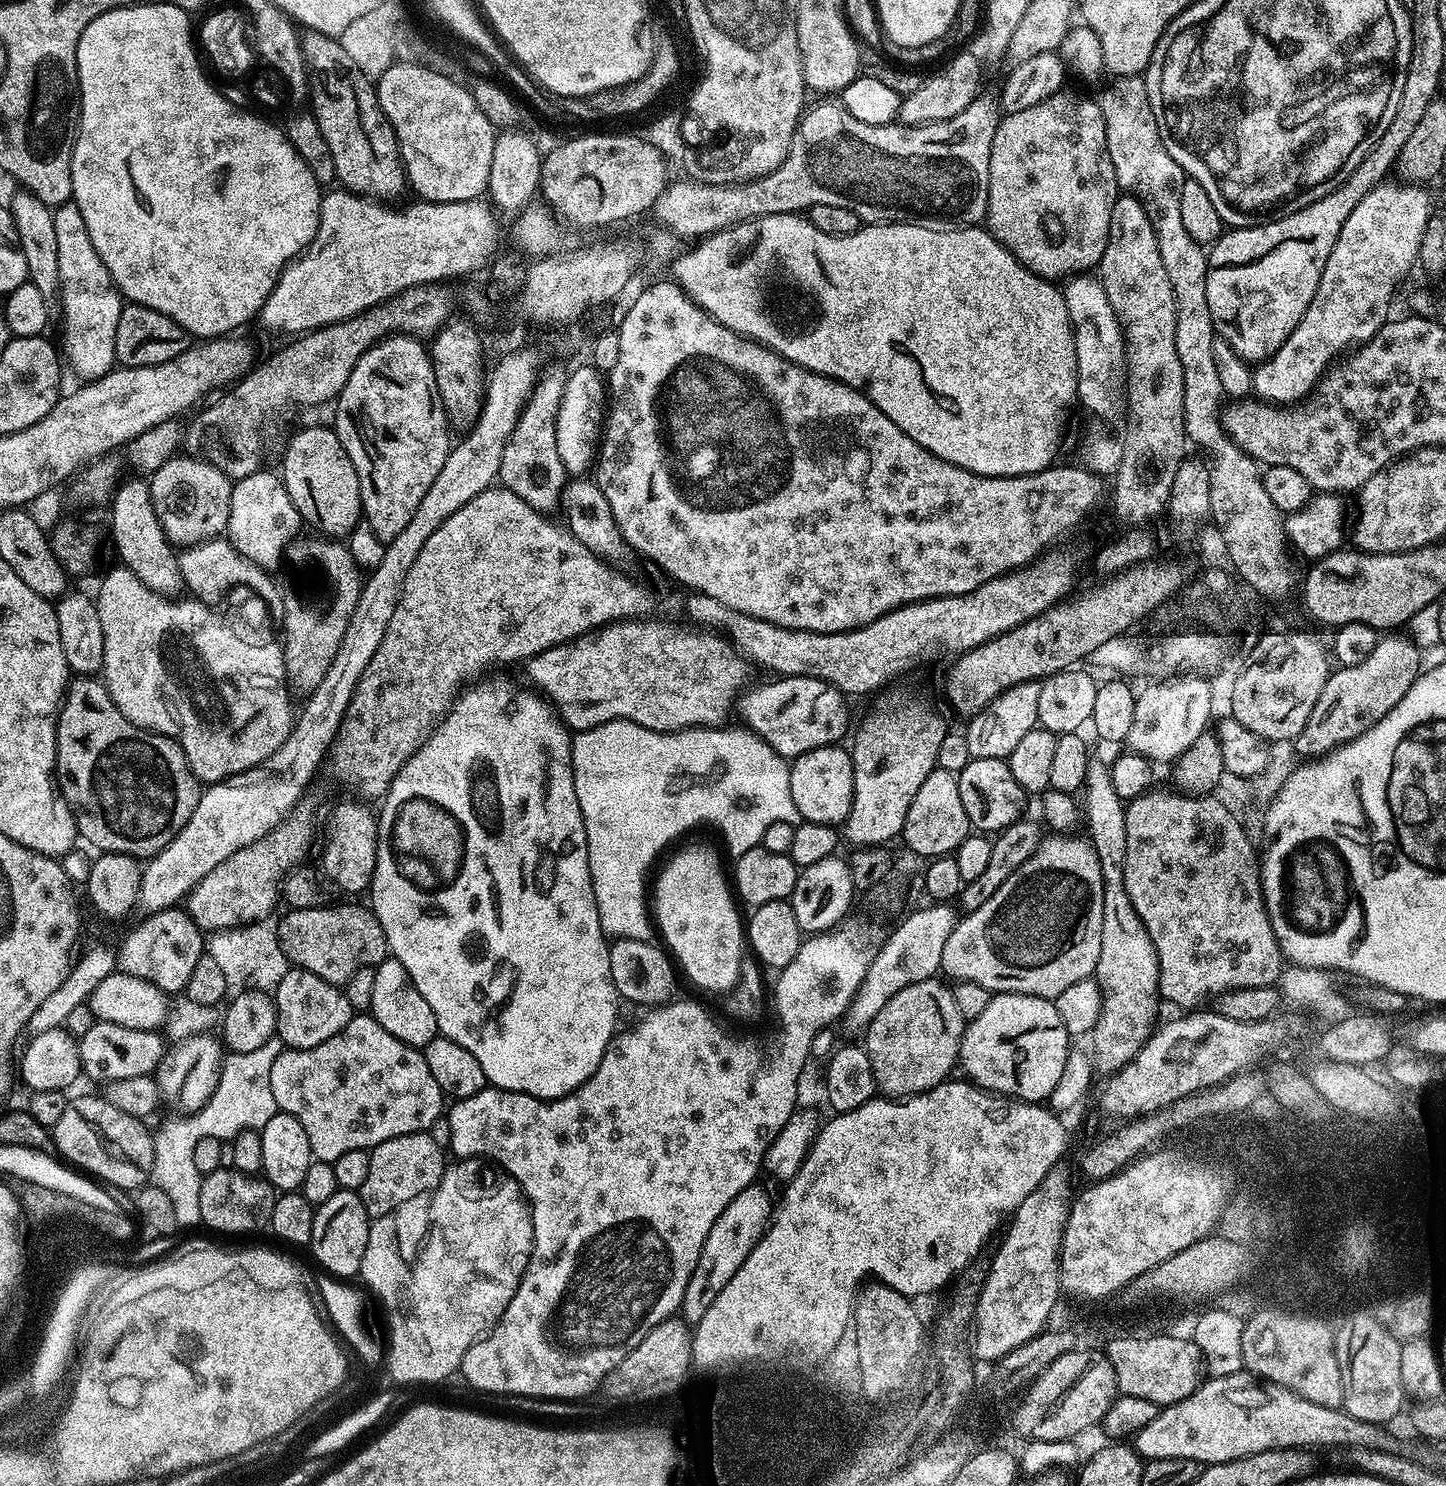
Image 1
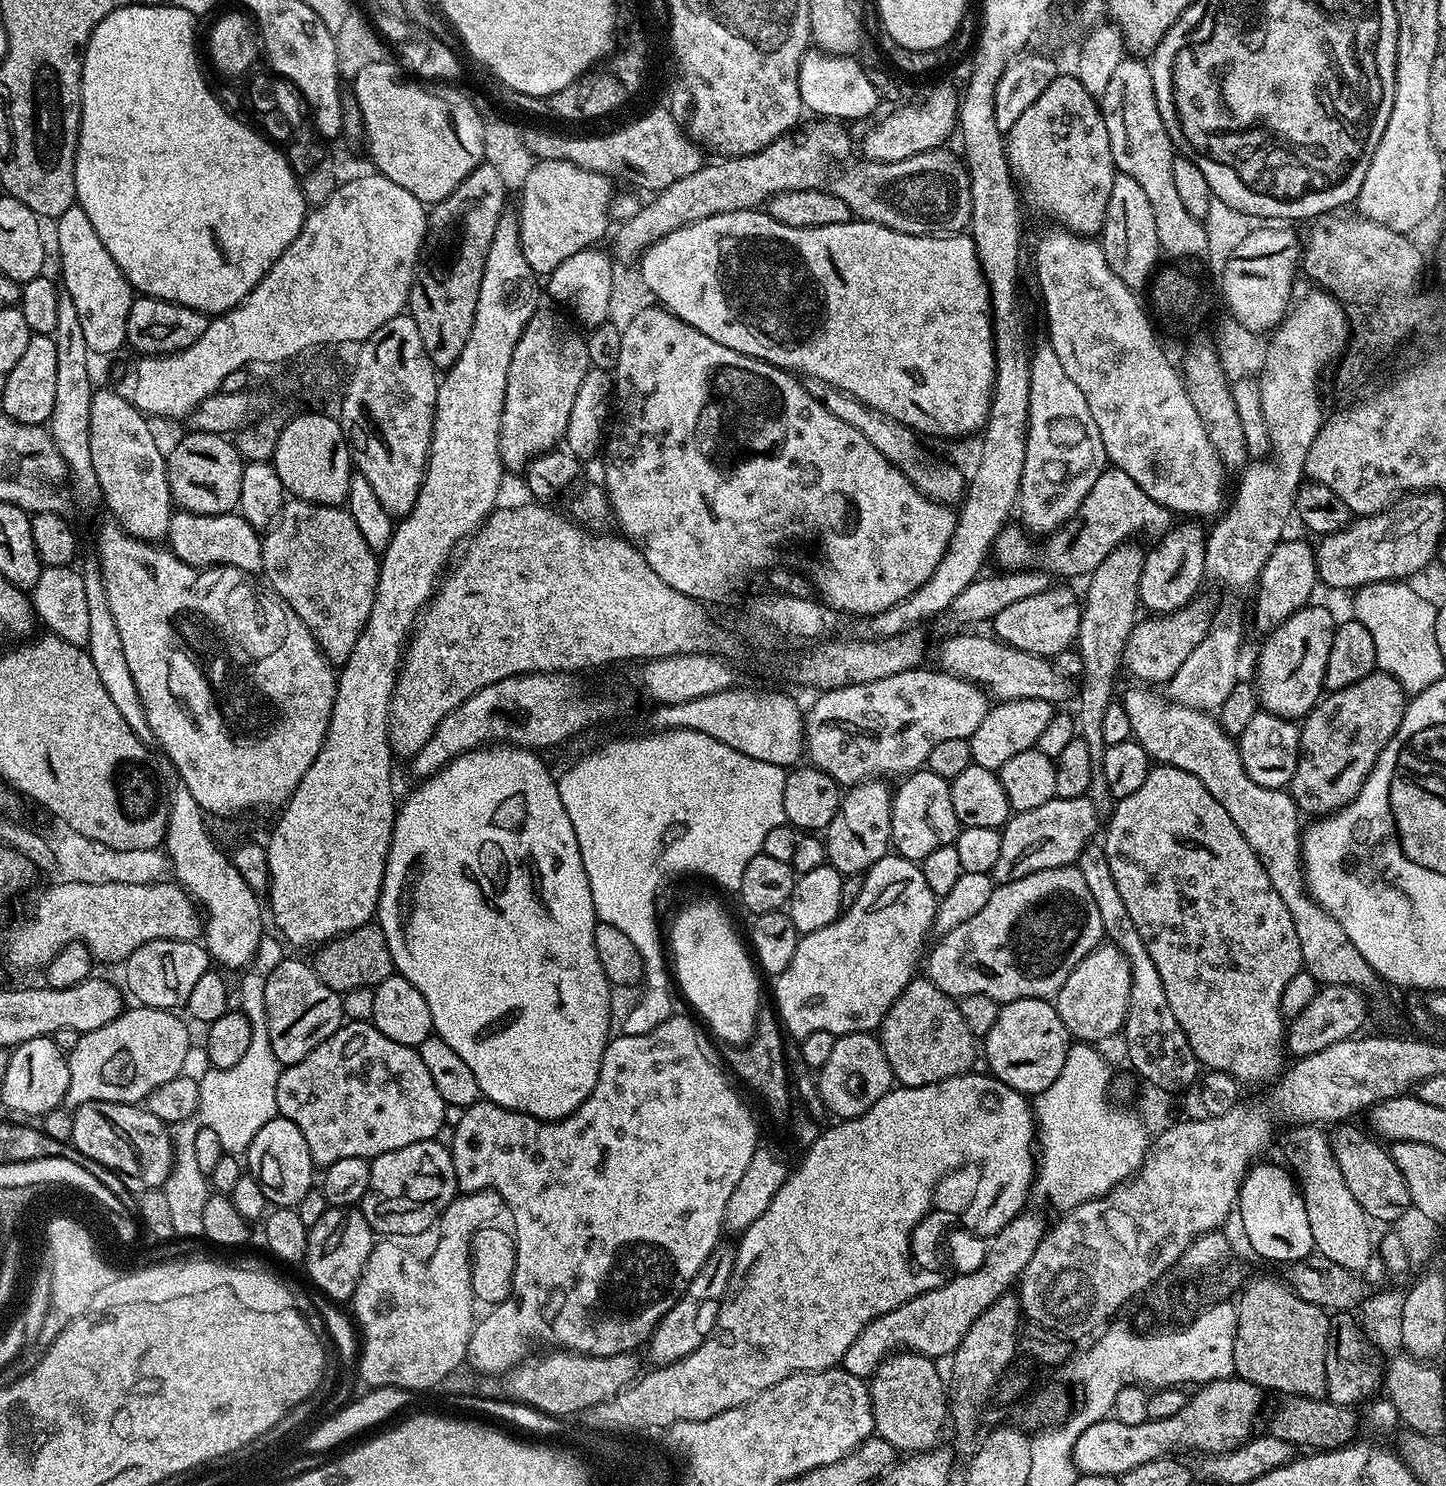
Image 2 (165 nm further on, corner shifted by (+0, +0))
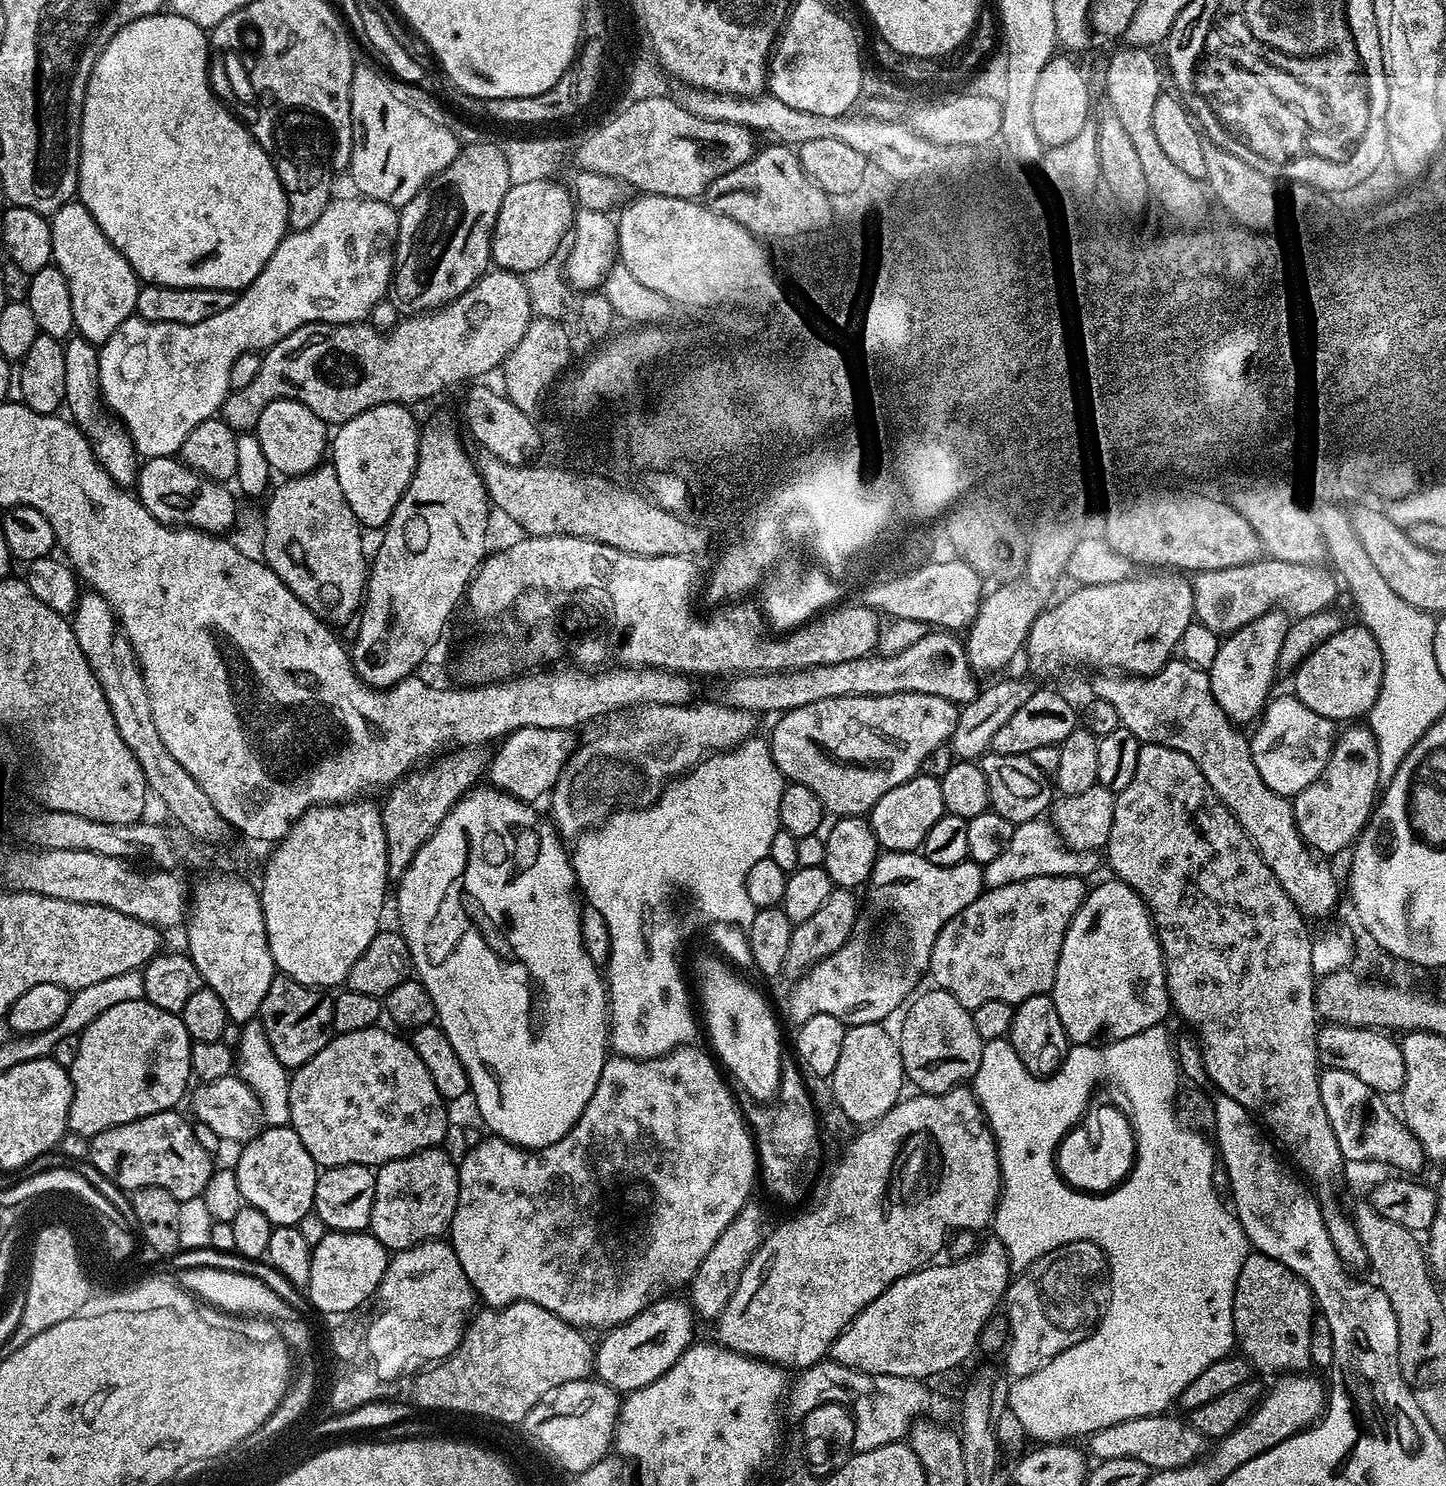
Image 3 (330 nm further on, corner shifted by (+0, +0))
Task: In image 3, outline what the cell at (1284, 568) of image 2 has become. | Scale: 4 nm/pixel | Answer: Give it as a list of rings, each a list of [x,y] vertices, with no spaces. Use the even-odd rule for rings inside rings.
[[[1273,610],[1262,614],[1260,618],[1254,618],[1254,622],[1242,626],[1237,632],[1227,633],[1221,639],[1218,654],[1214,654],[1214,662],[1206,671],[1210,690],[1213,691],[1218,706],[1235,725],[1251,725],[1273,695],[1272,679],[1280,668],[1278,654],[1282,650],[1282,638],[1286,638],[1289,623],[1290,616],[1287,611]]]

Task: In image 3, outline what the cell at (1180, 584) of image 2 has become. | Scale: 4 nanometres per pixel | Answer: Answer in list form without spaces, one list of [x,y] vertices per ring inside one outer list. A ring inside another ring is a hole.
[[[1160,570],[1157,576],[1143,576],[1137,574],[1129,580],[1120,582],[1111,582],[1106,585],[1086,585],[1077,587],[1069,594],[1065,600],[1057,599],[1055,603],[1044,609],[1044,612],[1034,621],[1032,628],[1029,630],[1026,643],[1026,654],[1028,652],[1028,664],[1032,667],[1031,675],[1041,678],[1047,672],[1056,672],[1059,668],[1064,668],[1067,664],[1089,664],[1094,670],[1115,670],[1120,674],[1129,676],[1152,676],[1156,672],[1162,670],[1165,663],[1173,659],[1174,653],[1180,647],[1180,639],[1186,630],[1186,626],[1190,626],[1194,622],[1194,594],[1192,593],[1192,582],[1187,575],[1173,574],[1168,570]]]

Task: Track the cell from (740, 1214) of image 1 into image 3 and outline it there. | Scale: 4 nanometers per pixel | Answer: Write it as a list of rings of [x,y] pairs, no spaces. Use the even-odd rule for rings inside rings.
[[[668,1299],[653,1300],[634,1318],[603,1333],[604,1341],[597,1343],[594,1348],[595,1379],[609,1384],[617,1393],[627,1394],[642,1386],[650,1386],[650,1382],[662,1378],[666,1370],[674,1367],[684,1351],[692,1347],[692,1331],[695,1330],[697,1321],[687,1299]]]

